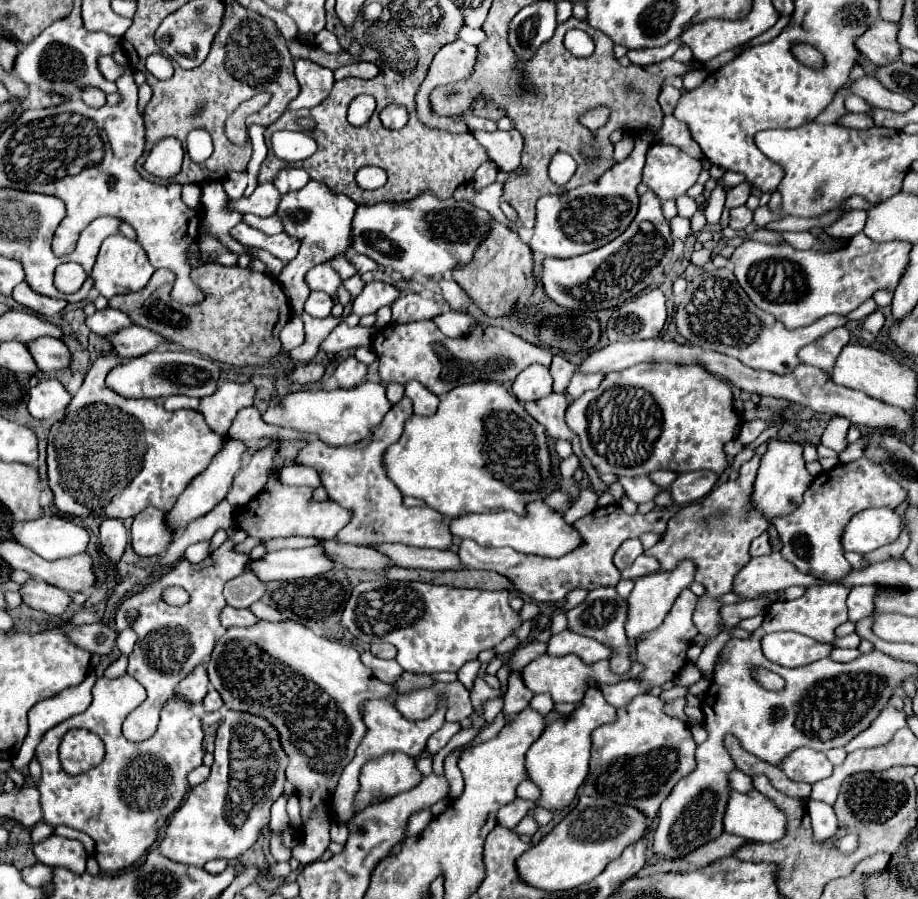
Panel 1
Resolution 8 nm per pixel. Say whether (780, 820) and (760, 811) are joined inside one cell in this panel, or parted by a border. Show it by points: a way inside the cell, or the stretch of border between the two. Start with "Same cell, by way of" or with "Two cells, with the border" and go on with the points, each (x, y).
Same cell, by way of (770, 817)

